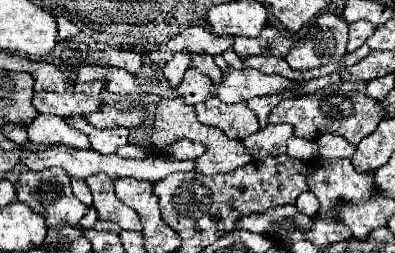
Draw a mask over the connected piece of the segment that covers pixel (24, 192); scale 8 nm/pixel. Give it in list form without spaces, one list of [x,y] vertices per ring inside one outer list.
[[[44,169],[44,171],[28,171],[20,175],[16,183],[16,195],[18,201],[24,201],[32,211],[46,215],[48,227],[58,225],[78,225],[80,219],[88,213],[88,207],[78,201],[70,187],[70,177],[64,173],[64,169]]]

